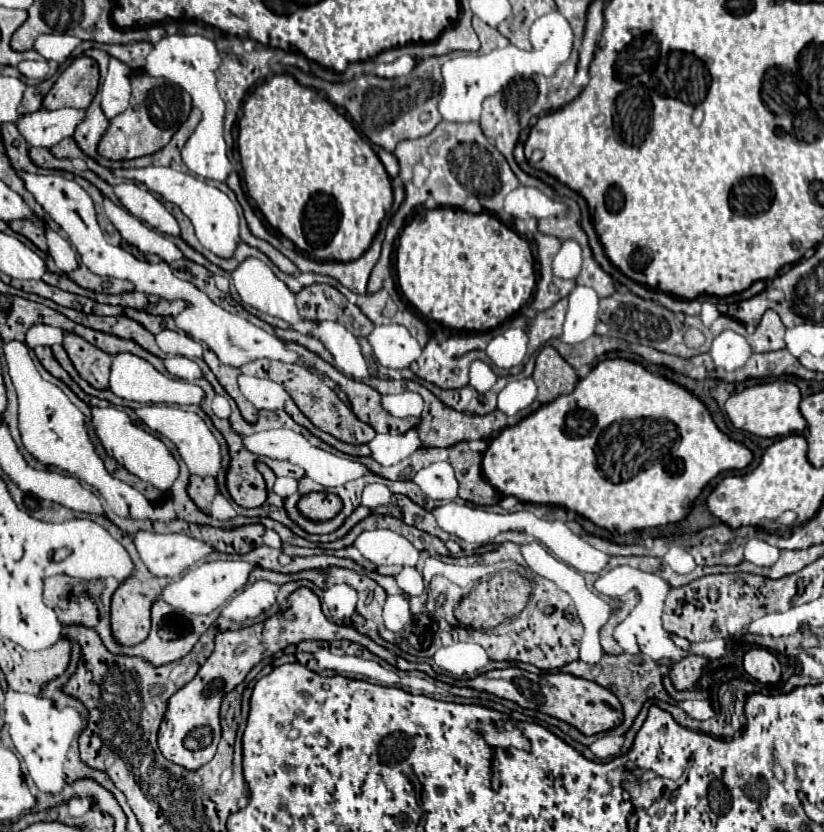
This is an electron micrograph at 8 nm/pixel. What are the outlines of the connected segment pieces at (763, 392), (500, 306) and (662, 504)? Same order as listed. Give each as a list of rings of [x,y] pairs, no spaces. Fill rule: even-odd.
[[[769,381],[743,389],[739,395],[731,395],[725,403],[725,413],[737,429],[749,431],[759,437],[785,437],[791,433],[801,433],[807,427],[805,417],[799,411],[801,393],[791,381]]]
[[[435,207],[425,209],[405,225],[397,245],[397,281],[407,301],[427,319],[435,319],[449,329],[485,333],[503,325],[531,299],[535,289],[535,259],[529,243],[491,213]]]
[[[605,359],[601,363],[597,363],[597,367],[591,369],[591,373],[583,379],[579,379],[577,387],[573,393],[567,395],[559,395],[555,401],[541,405],[535,413],[531,413],[529,417],[525,417],[523,421],[519,421],[513,427],[505,427],[487,447],[487,451],[483,453],[483,475],[485,479],[503,495],[513,495],[523,503],[539,503],[539,505],[547,505],[547,503],[559,503],[561,507],[569,509],[569,511],[577,511],[579,515],[587,517],[589,521],[593,521],[599,527],[605,527],[613,533],[629,533],[633,529],[647,529],[647,527],[659,527],[659,525],[667,525],[667,523],[675,523],[681,521],[689,515],[695,497],[701,493],[701,489],[713,479],[717,477],[721,471],[727,469],[745,469],[749,463],[753,461],[751,451],[733,441],[731,437],[727,437],[713,421],[707,405],[693,395],[691,391],[687,391],[681,385],[671,383],[665,377],[659,377],[655,373],[649,373],[645,367],[641,367],[639,363],[627,361],[627,359]]]

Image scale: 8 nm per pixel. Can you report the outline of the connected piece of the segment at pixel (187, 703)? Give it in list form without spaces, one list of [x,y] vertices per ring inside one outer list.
[[[299,587],[289,595],[289,607],[285,611],[275,613],[273,617],[237,629],[237,631],[219,631],[215,635],[215,649],[209,659],[203,663],[199,673],[191,683],[181,687],[175,695],[167,701],[165,717],[157,731],[157,743],[165,759],[183,765],[185,769],[199,769],[217,751],[221,739],[221,723],[219,723],[219,709],[223,697],[233,691],[247,673],[267,655],[285,649],[287,645],[301,643],[307,639],[317,641],[333,641],[333,639],[349,639],[355,641],[355,629],[351,625],[337,625],[323,615],[319,597],[309,587]]]

